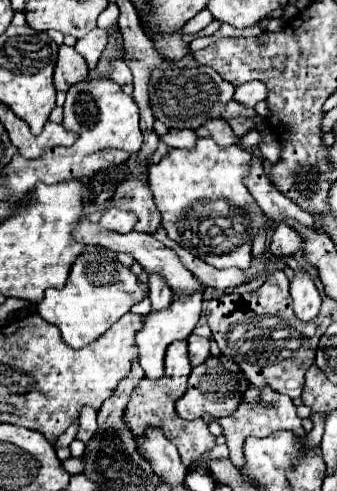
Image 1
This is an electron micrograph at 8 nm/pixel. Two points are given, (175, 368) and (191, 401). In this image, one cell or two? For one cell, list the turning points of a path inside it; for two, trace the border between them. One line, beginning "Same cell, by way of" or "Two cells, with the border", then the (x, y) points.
Two cells, with the border (193, 367), (188, 378), (186, 393), (176, 402), (175, 409), (184, 420), (192, 421), (203, 418)

